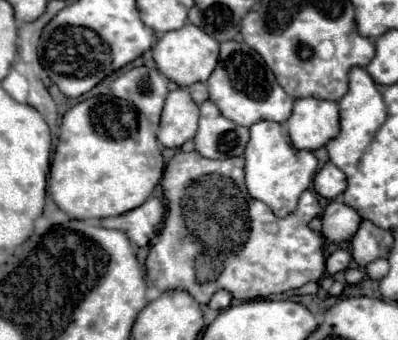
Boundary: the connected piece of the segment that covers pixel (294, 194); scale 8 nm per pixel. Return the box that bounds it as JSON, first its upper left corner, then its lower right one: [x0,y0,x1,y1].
[244,121,318,217]

